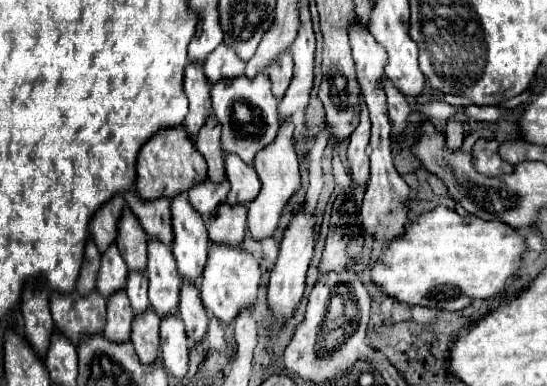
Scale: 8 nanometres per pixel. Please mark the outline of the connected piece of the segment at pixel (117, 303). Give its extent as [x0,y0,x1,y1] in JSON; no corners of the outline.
[105,291,133,343]

